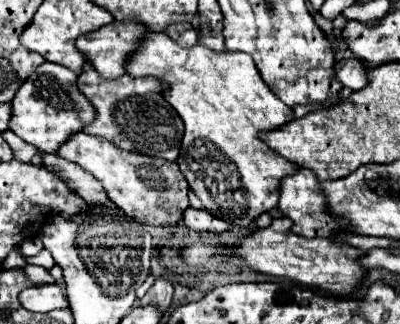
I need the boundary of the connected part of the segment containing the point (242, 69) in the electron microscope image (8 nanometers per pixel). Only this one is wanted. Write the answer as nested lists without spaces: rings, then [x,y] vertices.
[[[150,33],[146,39],[142,39],[138,51],[128,63],[128,75],[132,77],[156,77],[160,81],[168,83],[168,89],[164,91],[166,101],[178,111],[182,117],[186,131],[182,139],[182,151],[178,157],[178,167],[182,175],[186,177],[190,189],[196,193],[196,197],[202,201],[204,209],[228,223],[248,227],[252,225],[262,213],[272,211],[278,207],[278,183],[286,177],[298,171],[296,165],[290,165],[282,155],[272,151],[262,139],[260,133],[278,129],[284,123],[290,123],[294,119],[294,113],[290,107],[286,107],[278,97],[266,87],[262,77],[258,75],[258,69],[250,55],[246,53],[216,53],[208,47],[196,43],[190,49],[182,49],[176,41],[172,41],[164,33]]]

